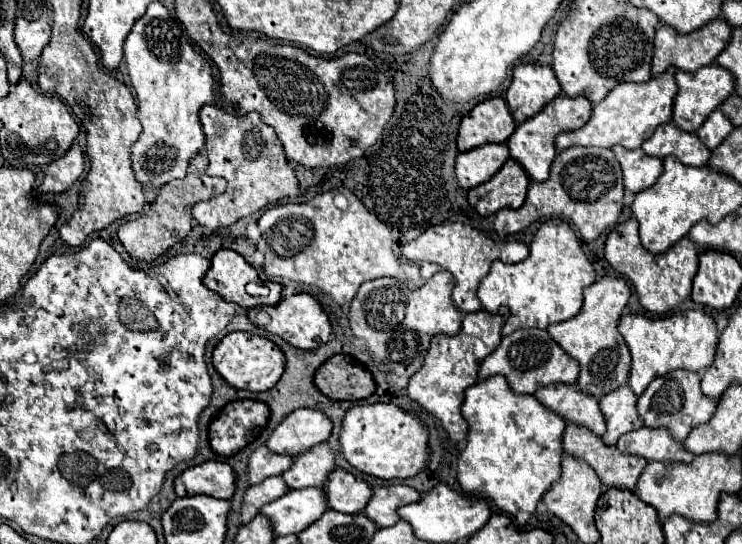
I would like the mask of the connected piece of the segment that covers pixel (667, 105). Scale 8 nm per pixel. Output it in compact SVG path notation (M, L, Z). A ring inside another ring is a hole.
M667 69L659 77L649 79L647 83L619 83L619 85L615 85L615 89L611 89L609 95L593 107L591 119L581 129L563 131L557 135L557 151L563 151L573 145L585 145L585 147L623 145L627 149L641 147L643 141L647 141L659 125L671 121L673 97L677 95L675 71L677 69Z

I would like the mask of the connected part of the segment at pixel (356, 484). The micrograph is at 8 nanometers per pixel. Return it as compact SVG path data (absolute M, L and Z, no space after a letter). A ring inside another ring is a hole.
M335 469L329 475L327 485L323 487L325 495L329 497L329 507L341 513L361 513L367 505L367 501L373 495L373 489L367 481L357 479L345 469Z

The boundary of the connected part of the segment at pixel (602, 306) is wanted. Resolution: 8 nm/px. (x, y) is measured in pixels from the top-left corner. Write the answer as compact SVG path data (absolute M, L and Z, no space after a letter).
M601 277L593 285L585 289L585 303L573 319L565 323L549 325L549 335L571 355L579 361L581 373L579 373L579 389L583 393L603 397L609 391L621 387L627 383L629 369L631 369L631 355L629 347L623 339L623 335L617 331L619 317L623 313L623 307L627 305L631 297L631 287L621 277Z

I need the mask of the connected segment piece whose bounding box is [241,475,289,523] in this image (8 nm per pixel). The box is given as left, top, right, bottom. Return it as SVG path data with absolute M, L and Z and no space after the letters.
M279 475L277 477L269 477L269 479L265 479L259 485L251 485L245 491L241 521L249 523L261 511L263 505L267 505L267 503L283 497L285 493L289 493L289 489L287 489L287 483Z

